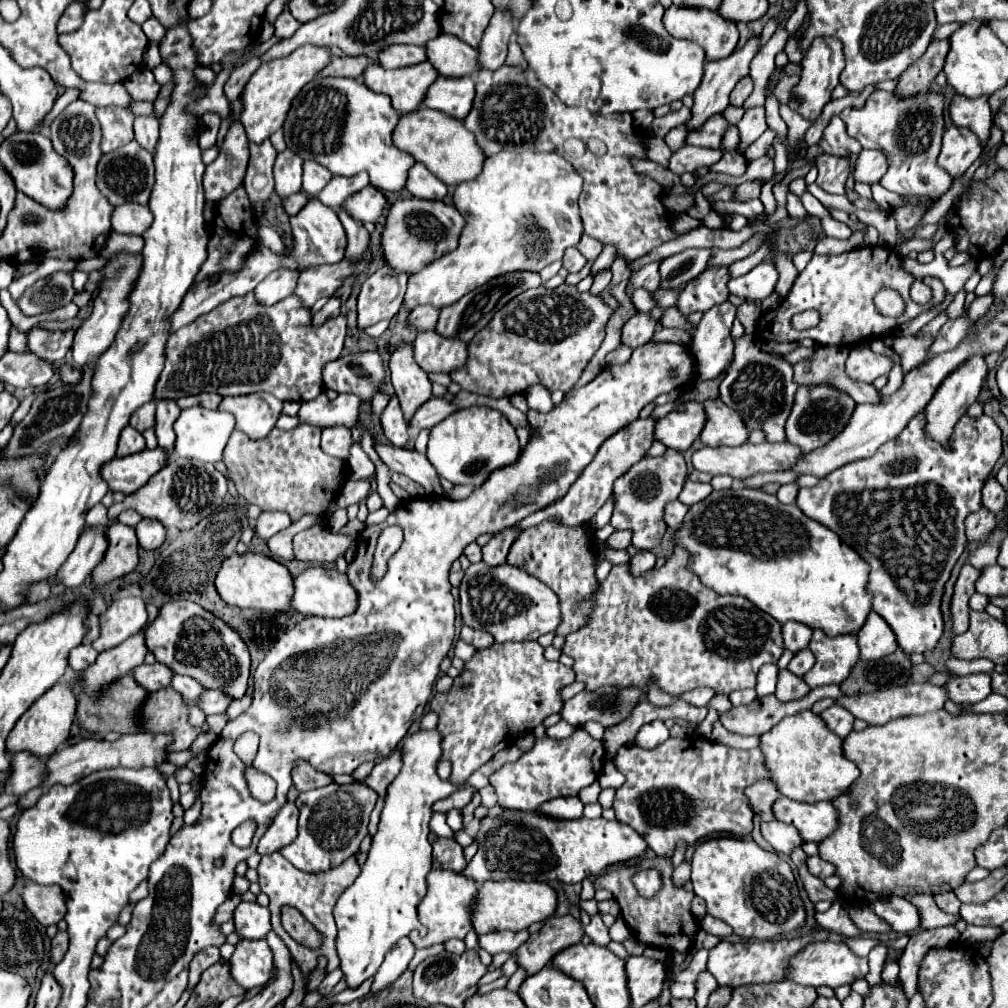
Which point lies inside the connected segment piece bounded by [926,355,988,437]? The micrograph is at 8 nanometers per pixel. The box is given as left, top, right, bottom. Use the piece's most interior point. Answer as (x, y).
(959, 390)

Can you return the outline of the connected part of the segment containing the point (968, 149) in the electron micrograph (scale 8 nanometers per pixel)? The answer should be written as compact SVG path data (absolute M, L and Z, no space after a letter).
M950 127L944 133L938 165L944 167L954 177L962 175L980 155L982 155L980 139L976 139L972 131L962 127Z

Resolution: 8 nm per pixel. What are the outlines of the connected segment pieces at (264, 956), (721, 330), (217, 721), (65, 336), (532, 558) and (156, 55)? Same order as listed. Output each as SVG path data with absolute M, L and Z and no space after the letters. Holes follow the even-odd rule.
M266 939L240 941L230 959L232 977L246 989L262 985L270 979L272 951Z
M724 301L704 313L692 339L692 361L696 367L696 379L706 381L718 377L732 361L734 343L730 339L730 327L736 317L736 307Z
M222 713L222 715L210 715L210 717L206 717L208 729L210 729L212 733L216 733L216 735L220 735L220 731L224 729L226 723L228 723L228 719L226 719L224 713Z
M34 325L30 331L26 331L28 347L32 353L36 353L42 359L48 361L62 361L72 347L74 341L74 329L66 331L48 331L40 325Z
M556 521L540 523L536 527L524 529L516 543L510 547L508 553L508 563L514 567L524 569L544 585L548 585L560 599L562 607L562 621L560 627L556 629L556 635L568 635L572 631L578 631L584 621L588 621L588 611L592 607L592 593L598 589L596 581L596 567L594 567L594 543L592 537L586 535L584 527L564 527ZM578 605L588 605L588 611L580 609Z
M149 41L144 53L143 64L148 70L154 69L162 63L162 58L159 51L159 44L153 41Z

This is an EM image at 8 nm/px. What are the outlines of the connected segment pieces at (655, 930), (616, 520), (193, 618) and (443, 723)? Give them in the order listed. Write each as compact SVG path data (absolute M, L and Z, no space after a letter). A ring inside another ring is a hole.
M642 855L636 863L620 863L620 867L610 867L604 875L598 875L594 879L594 885L596 887L602 887L602 889L608 889L614 893L614 899L618 901L620 909L622 909L622 917L624 921L628 923L632 935L642 941L644 945L650 945L650 947L658 947L658 949L664 949L664 951L676 951L676 953L686 953L696 935L698 935L698 923L692 915L692 909L690 909L690 903L694 899L694 893L692 891L686 891L682 887L676 887L672 883L672 859L660 858L660 857L648 857L648 855ZM640 869L662 869L662 877L664 877L664 887L662 891L650 901L646 897L642 897L636 887L632 885L632 875Z
M670 451L662 457L644 457L644 461L638 461L630 467L628 473L616 479L614 483L614 511L610 517L610 525L616 531L632 531L632 547L638 551L652 551L660 539L664 537L666 523L664 523L664 507L666 503L674 501L678 493L682 491L682 485L686 481L688 469L682 451Z
M170 601L166 603L156 621L150 623L146 633L146 645L160 663L170 667L174 673L188 675L204 689L224 691L230 699L242 699L248 689L250 677L250 655L244 647L244 639L232 631L222 619L204 611L192 601Z
M524 641L524 643L494 643L492 647L484 651L476 651L474 657L464 665L464 671L458 679L454 679L454 685L450 693L442 695L438 693L430 701L430 709L440 713L438 729L442 733L442 759L452 761L452 775L450 783L456 787L462 787L468 777L486 761L490 761L500 749L512 747L516 739L534 727L538 727L548 715L558 713L562 709L560 689L570 685L574 681L574 671L560 661L548 661L544 657L544 647L540 647L538 641Z

